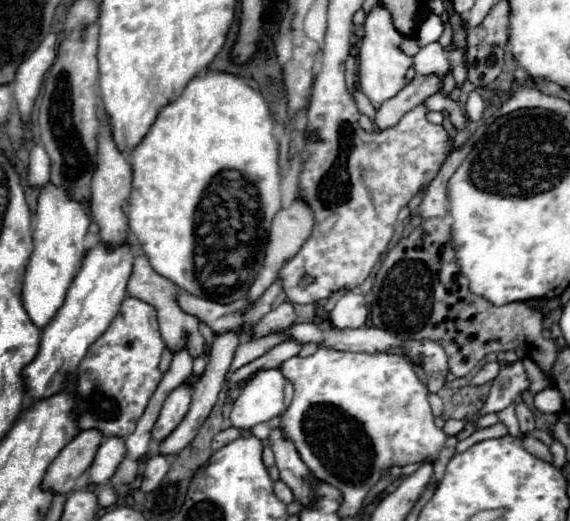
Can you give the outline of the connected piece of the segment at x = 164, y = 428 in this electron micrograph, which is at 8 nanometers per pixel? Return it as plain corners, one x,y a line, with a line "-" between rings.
182,384
174,392
170,392
152,428
152,440
162,442
182,422
182,418
190,408
190,400
192,400
192,388
188,384

